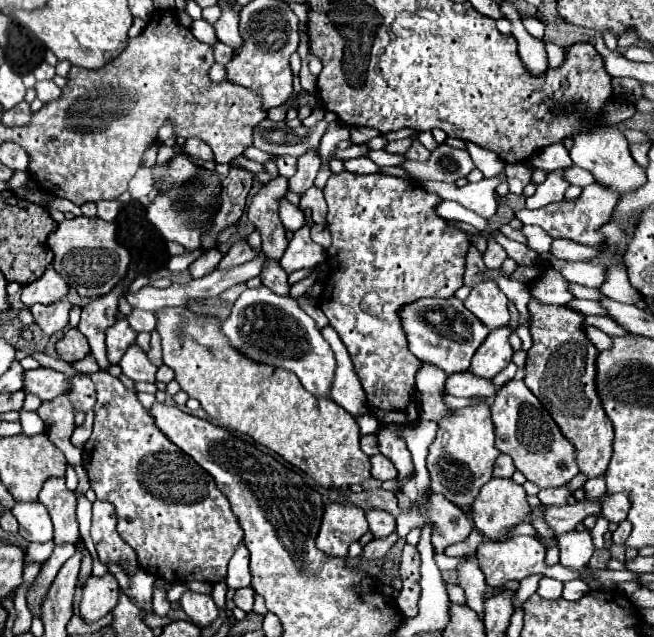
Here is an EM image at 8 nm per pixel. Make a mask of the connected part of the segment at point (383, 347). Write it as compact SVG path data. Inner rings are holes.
M343 170L329 176L325 200L329 206L327 228L331 230L333 246L327 250L331 274L319 306L349 350L355 372L365 388L369 410L379 422L379 450L395 464L399 472L397 480L403 482L415 474L415 466L405 442L395 436L395 430L419 418L415 372L421 362L409 352L395 310L419 298L451 298L463 286L469 240L465 232L447 226L437 216L435 206L441 198L425 192L419 182L407 182L379 172L353 174ZM369 292L377 294L383 302L379 314L367 314L361 306Z

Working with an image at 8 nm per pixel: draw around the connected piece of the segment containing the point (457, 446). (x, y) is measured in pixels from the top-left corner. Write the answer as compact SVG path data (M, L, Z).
M473 396L475 404L451 410L449 416L437 420L437 436L429 446L427 468L431 474L431 490L443 494L457 506L471 506L481 486L491 480L493 462L499 456L495 446L495 430L489 416L489 404L485 398Z

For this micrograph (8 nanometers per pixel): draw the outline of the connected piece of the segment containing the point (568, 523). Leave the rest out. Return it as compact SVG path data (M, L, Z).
M583 500L583 502L577 502L577 504L565 504L565 506L537 506L537 508L531 508L529 516L527 516L527 522L533 522L535 518L541 518L545 520L545 524L551 528L551 532L555 536L561 536L561 534L567 534L567 532L573 532L575 526L591 516L591 514L599 514L599 502L589 502L589 500Z

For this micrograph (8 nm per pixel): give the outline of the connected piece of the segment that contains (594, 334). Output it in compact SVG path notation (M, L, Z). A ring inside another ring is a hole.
M585 326L583 332L585 332L585 336L591 340L591 344L593 344L597 350L607 350L607 346L611 346L611 338L609 338L605 332L601 332L599 328Z

